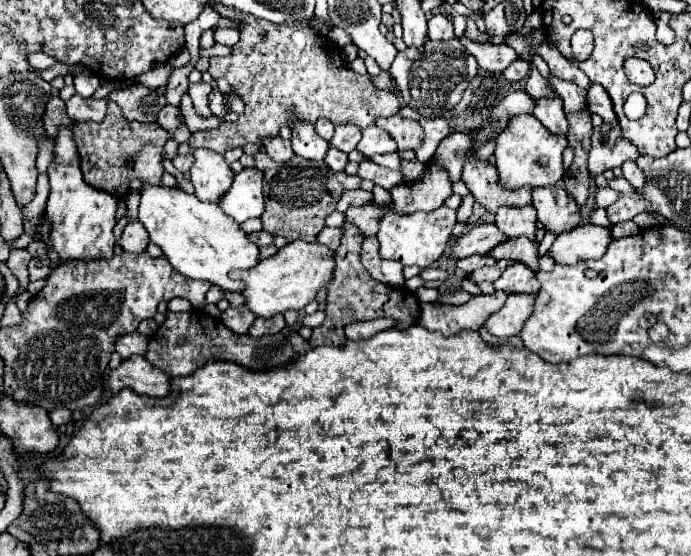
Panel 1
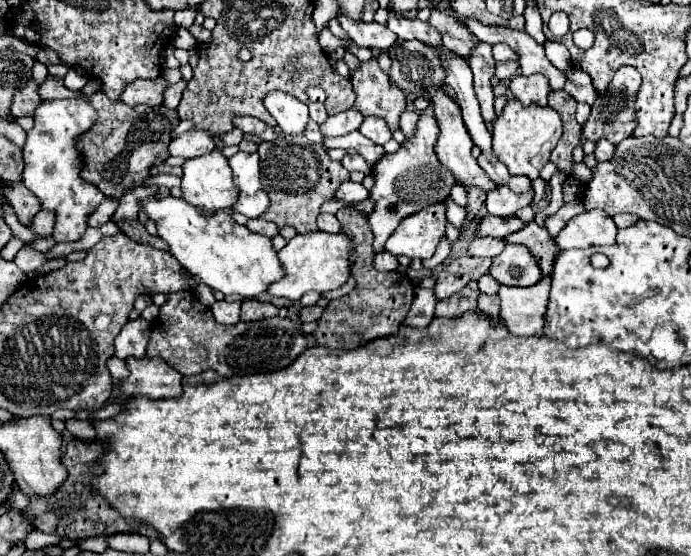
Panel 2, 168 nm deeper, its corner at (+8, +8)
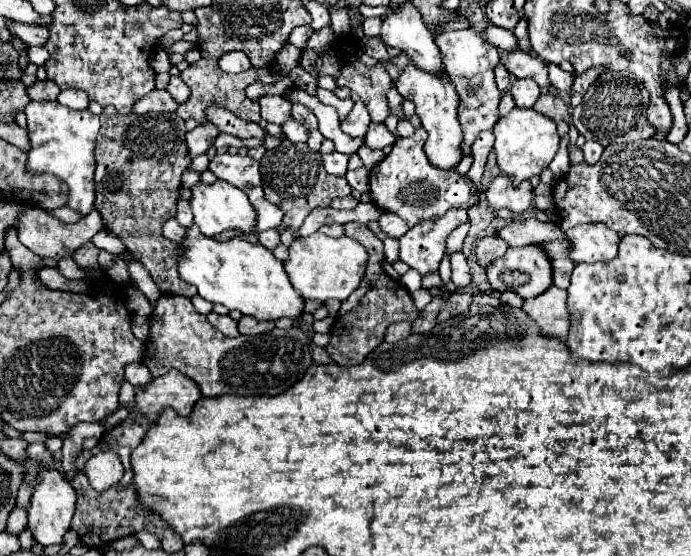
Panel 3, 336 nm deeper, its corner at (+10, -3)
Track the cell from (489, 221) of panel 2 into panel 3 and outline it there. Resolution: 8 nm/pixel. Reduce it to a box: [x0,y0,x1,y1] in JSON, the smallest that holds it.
[496,219,564,247]

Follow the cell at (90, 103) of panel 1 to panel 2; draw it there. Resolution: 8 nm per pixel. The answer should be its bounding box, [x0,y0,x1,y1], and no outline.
[38,76,78,100]

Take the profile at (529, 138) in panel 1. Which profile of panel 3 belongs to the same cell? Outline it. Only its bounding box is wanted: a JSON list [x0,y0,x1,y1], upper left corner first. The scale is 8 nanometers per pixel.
[494,107,560,183]

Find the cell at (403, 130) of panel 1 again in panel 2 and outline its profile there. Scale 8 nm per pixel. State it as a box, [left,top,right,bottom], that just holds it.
[350,58,406,130]

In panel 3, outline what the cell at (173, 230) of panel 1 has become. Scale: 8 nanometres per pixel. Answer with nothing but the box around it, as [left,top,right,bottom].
[178,225,304,319]

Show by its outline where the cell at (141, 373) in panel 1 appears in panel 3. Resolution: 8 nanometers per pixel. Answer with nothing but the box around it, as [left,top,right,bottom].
[134,371,200,417]

